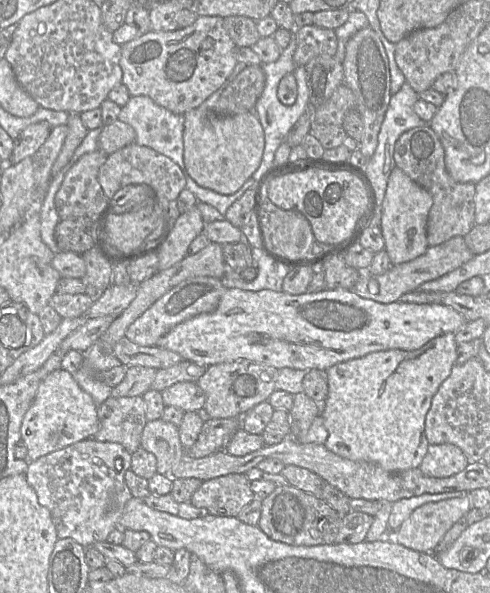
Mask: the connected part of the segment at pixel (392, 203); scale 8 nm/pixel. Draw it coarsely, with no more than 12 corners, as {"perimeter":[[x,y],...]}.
{"perimeter":[[399,167],[381,211],[393,265],[428,249],[433,196]]}

